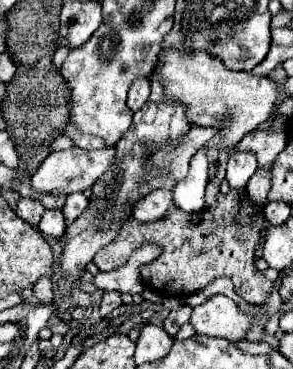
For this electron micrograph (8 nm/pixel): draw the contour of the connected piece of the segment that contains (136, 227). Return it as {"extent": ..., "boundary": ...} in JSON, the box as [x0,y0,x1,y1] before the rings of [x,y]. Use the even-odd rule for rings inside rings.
{"extent":[93,190,273,304],"boundary":[[[231,190],[229,194],[219,194],[217,198],[217,206],[215,208],[203,208],[201,212],[195,212],[195,214],[187,214],[179,208],[171,208],[169,214],[163,218],[163,220],[157,220],[157,222],[137,222],[133,220],[131,216],[125,220],[125,224],[121,226],[121,232],[117,234],[117,238],[103,246],[93,262],[99,266],[101,272],[109,272],[109,270],[115,270],[119,266],[123,266],[127,262],[127,258],[131,256],[131,252],[135,248],[139,248],[141,244],[145,242],[151,242],[151,244],[157,244],[161,246],[161,254],[149,262],[149,264],[143,264],[141,266],[141,278],[145,280],[145,284],[149,288],[153,288],[155,292],[163,294],[163,296],[189,296],[189,294],[195,294],[197,290],[205,288],[209,282],[213,282],[215,278],[219,276],[227,276],[231,278],[233,286],[235,286],[235,292],[239,296],[243,296],[247,302],[253,302],[253,304],[261,304],[265,302],[265,298],[269,296],[269,290],[267,290],[267,284],[273,286],[271,282],[265,280],[263,272],[259,272],[255,268],[255,246],[259,244],[261,240],[261,232],[263,232],[263,210],[253,204],[245,192],[237,192],[237,190]]]}

